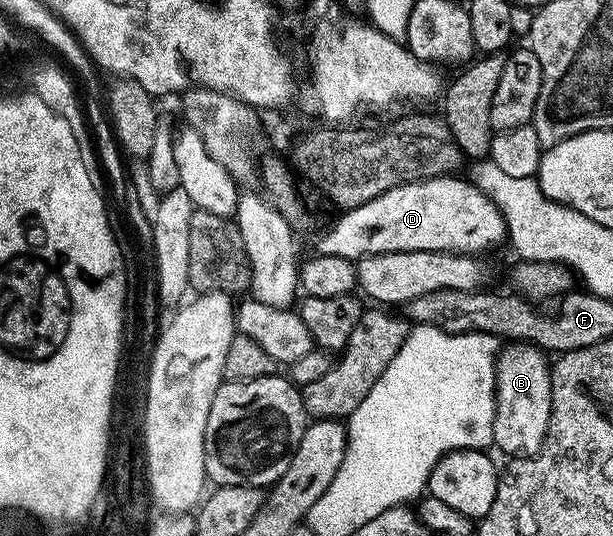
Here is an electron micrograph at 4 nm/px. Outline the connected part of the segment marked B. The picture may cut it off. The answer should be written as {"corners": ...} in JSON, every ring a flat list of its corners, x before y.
{"corners":[[507,343,499,350,498,357,495,358,495,439,494,448,499,448,501,452,508,453,508,458,531,457,537,450,543,446,543,440,547,434,547,424,551,414,551,365,549,357,544,350,532,343]]}

